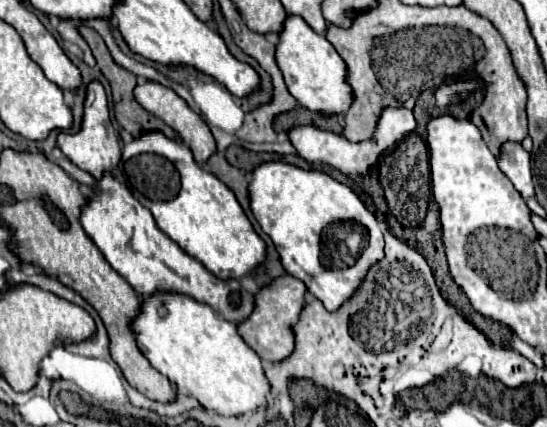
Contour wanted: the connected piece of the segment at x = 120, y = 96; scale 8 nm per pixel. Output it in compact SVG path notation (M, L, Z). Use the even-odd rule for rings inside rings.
M80 26L80 34L82 34L82 36L86 38L86 42L90 44L92 52L94 52L94 58L96 58L96 62L98 62L98 68L102 70L102 74L106 76L106 80L108 80L110 86L112 86L112 96L114 96L114 106L116 106L116 118L118 118L118 124L120 124L126 132L130 132L134 138L138 138L138 136L144 134L144 132L162 132L164 136L168 136L168 138L172 138L172 140L180 140L178 134L176 134L170 126L166 126L166 124L164 124L162 120L158 120L156 116L148 114L148 112L136 102L136 98L134 98L134 88L136 88L138 78L136 78L132 72L124 70L122 66L118 66L118 64L112 60L110 50L106 48L102 36L100 36L98 32L94 32L92 28L88 28L88 26Z

